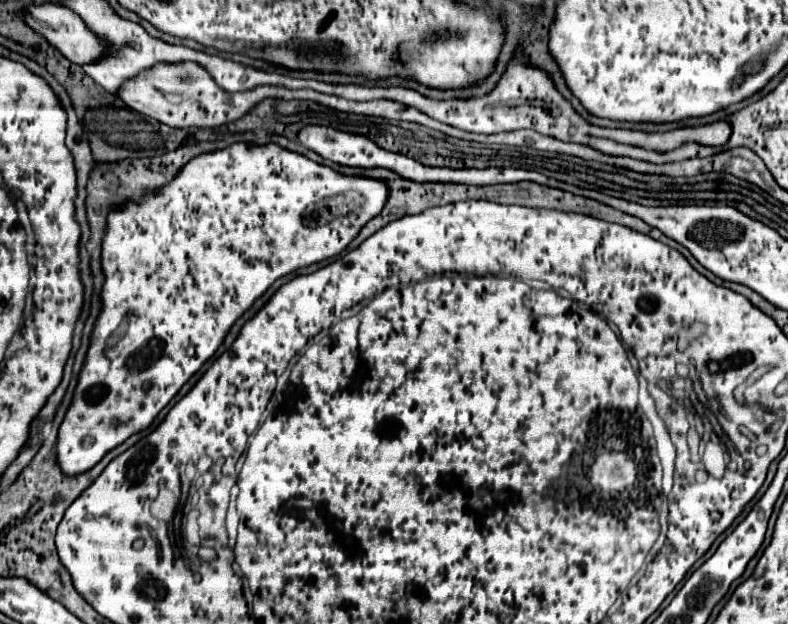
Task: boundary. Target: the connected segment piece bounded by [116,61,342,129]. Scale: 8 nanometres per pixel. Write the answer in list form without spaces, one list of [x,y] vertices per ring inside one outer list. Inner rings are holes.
[[[182,61],[182,63],[158,63],[158,67],[152,67],[150,71],[142,71],[134,75],[134,79],[126,79],[126,83],[116,93],[130,109],[136,109],[142,115],[148,115],[156,121],[162,121],[170,127],[182,129],[182,127],[220,127],[228,121],[236,121],[246,111],[250,111],[258,101],[264,97],[280,97],[280,99],[312,99],[322,105],[328,105],[332,109],[342,111],[340,107],[330,105],[330,101],[324,99],[324,93],[318,93],[314,89],[288,89],[282,85],[264,85],[254,87],[250,91],[230,93],[220,89],[210,73],[194,63],[194,61]]]

